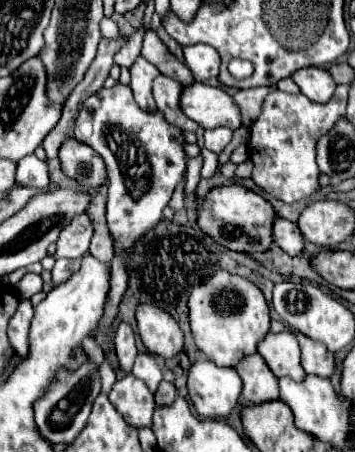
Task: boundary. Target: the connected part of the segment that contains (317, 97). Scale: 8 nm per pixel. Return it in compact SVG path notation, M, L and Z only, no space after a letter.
M303 68L293 74L293 80L309 100L319 104L327 104L337 88L333 76L325 68Z

